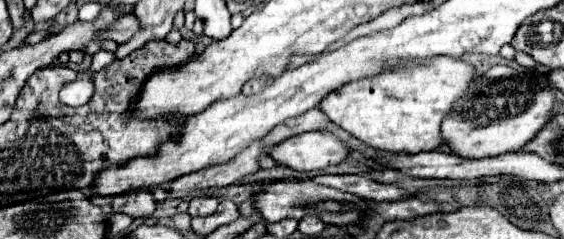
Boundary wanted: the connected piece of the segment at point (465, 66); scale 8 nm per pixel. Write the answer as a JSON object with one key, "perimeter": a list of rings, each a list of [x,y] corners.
{"perimeter":[[[437,57],[429,65],[409,65],[409,69],[379,73],[365,81],[353,81],[329,93],[321,101],[321,109],[335,125],[345,129],[359,141],[389,153],[421,153],[435,151],[445,145],[441,123],[451,107],[473,85],[475,67],[461,59]]]}

